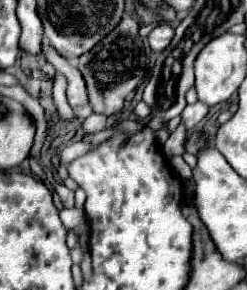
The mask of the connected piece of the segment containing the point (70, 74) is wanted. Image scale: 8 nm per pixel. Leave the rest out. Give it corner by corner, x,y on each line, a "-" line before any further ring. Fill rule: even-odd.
43,46
43,54
53,64
53,68
67,78
67,102
73,108
73,114
83,122
89,114
93,114
93,108
89,104
87,86
81,72
69,60
59,56
51,46

